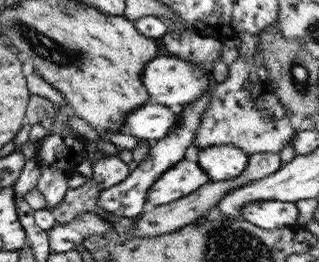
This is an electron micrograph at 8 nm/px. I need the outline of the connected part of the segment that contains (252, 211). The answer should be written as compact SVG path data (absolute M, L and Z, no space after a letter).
M279 201L254 202L244 206L242 220L260 229L275 230L295 225L299 211L297 205Z

